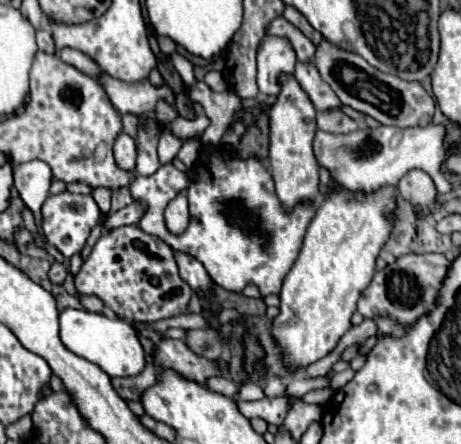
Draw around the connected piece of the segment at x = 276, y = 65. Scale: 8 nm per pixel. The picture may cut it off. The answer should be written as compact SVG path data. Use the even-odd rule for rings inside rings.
M266 36L258 50L258 88L260 96L276 96L280 88L280 76L294 74L296 54L292 44L280 36Z

